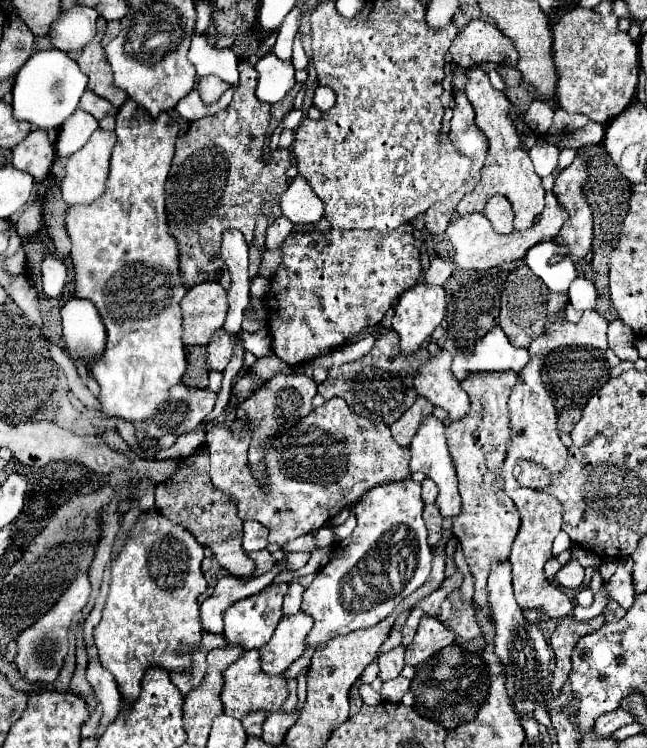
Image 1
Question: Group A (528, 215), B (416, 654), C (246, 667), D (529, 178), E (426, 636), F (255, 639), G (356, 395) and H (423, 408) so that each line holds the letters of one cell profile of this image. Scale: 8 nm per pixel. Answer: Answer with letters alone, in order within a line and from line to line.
A D
B E
C
F
G
H

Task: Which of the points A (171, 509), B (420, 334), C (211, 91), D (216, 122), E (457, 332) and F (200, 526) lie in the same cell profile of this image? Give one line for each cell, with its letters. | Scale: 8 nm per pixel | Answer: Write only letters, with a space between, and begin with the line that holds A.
A F
B
C
D
E

